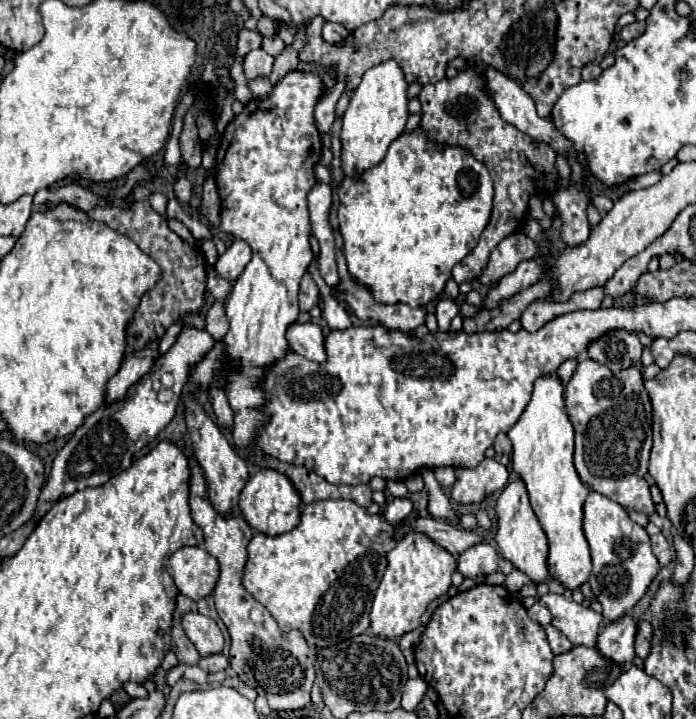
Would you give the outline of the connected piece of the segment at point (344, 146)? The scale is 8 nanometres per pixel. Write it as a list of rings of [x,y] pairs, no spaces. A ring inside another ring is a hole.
[[[387,60],[369,68],[363,74],[359,88],[353,92],[343,116],[341,138],[341,170],[345,176],[359,178],[367,168],[373,168],[383,160],[387,148],[397,140],[409,118],[407,112],[407,80],[395,60]]]

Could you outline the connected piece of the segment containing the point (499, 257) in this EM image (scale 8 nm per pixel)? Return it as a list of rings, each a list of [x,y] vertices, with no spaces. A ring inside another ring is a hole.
[[[517,232],[507,236],[493,252],[489,258],[487,268],[479,276],[483,284],[495,284],[499,282],[505,274],[513,272],[523,260],[531,260],[537,254],[537,244],[531,240],[525,232]]]

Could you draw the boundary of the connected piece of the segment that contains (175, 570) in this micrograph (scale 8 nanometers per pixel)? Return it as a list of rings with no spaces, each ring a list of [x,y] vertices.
[[[183,546],[169,558],[167,572],[179,592],[197,602],[213,592],[219,564],[203,546]]]

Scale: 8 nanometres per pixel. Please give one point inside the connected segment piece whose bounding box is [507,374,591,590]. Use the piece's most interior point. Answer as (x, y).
(542, 440)

